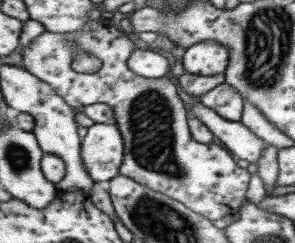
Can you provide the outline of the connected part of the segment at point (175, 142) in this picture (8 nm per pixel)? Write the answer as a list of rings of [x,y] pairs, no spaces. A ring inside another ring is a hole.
[[[89,21],[77,32],[66,34],[43,31],[22,49],[24,68],[47,82],[67,105],[81,109],[86,105],[104,103],[111,108],[114,124],[119,129],[123,141],[123,158],[119,164],[118,175],[128,177],[151,191],[162,193],[179,201],[193,213],[198,213],[209,221],[221,219],[227,213],[237,215],[243,210],[245,191],[247,191],[248,173],[237,167],[230,153],[218,142],[197,143],[191,137],[186,122],[186,109],[175,92],[175,85],[166,77],[157,79],[143,78],[127,69],[126,59],[134,50],[133,42],[121,33],[115,23],[104,25],[101,21]],[[86,51],[100,61],[99,69],[93,73],[83,73],[73,69],[72,53]]]

